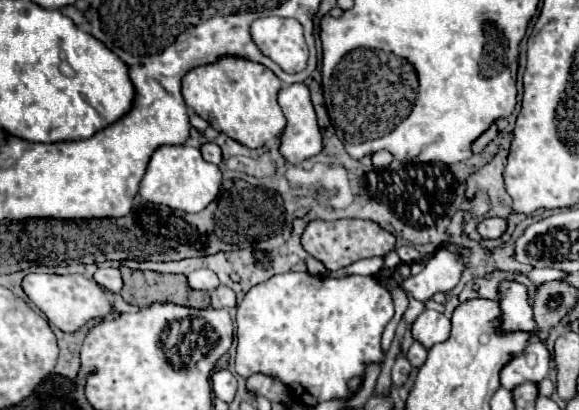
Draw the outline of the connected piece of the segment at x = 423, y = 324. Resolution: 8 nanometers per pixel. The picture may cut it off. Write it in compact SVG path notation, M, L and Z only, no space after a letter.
M425 310L413 322L413 338L419 340L425 348L431 348L433 344L447 340L449 332L451 332L451 320L437 310Z

